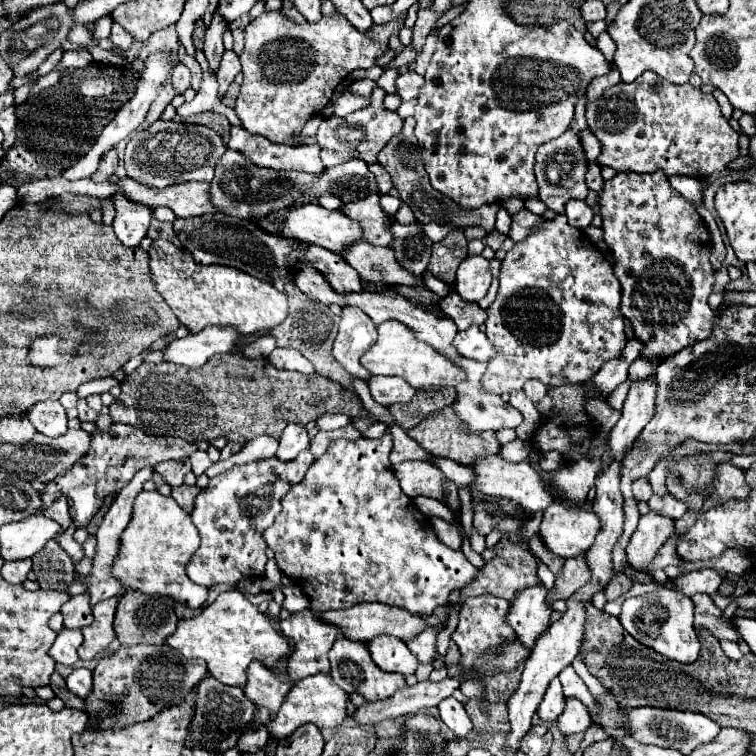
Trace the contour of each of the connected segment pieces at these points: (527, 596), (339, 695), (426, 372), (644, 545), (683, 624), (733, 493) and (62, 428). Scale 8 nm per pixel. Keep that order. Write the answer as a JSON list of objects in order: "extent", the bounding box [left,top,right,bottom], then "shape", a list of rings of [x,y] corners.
[{"extent":[506,584,552,648],"shape":[[[542,584],[524,588],[508,608],[506,620],[514,628],[522,644],[528,648],[532,648],[536,636],[540,636],[540,632],[544,632],[544,628],[548,628],[550,624],[552,608],[546,606],[546,592],[548,590]]]},{"extent":[254,674,350,738],"shape":[[[314,674],[314,676],[308,676],[308,678],[302,678],[300,682],[296,682],[292,686],[292,690],[288,692],[284,704],[280,706],[278,714],[276,714],[276,720],[272,720],[268,716],[268,712],[260,710],[254,714],[254,720],[262,722],[264,726],[268,726],[268,732],[274,736],[274,738],[284,738],[284,736],[290,736],[298,726],[302,724],[316,724],[320,730],[324,728],[336,728],[342,724],[342,720],[346,718],[346,706],[350,702],[350,696],[332,680],[330,674]]]},{"extent":[360,322,464,390],"shape":[[[382,322],[378,326],[378,340],[364,352],[360,364],[374,376],[402,376],[418,390],[442,390],[452,388],[464,380],[464,372],[456,368],[448,358],[440,356],[430,344],[416,338],[410,328],[400,322]]]},{"extent":[626,512,674,572],"shape":[[[654,512],[642,516],[626,548],[630,568],[634,568],[636,572],[648,572],[658,548],[670,538],[672,532],[674,520],[668,520],[666,516],[656,516]]]},{"extent":[618,588,700,664],"shape":[[[658,588],[654,592],[636,596],[636,598],[626,598],[622,604],[622,614],[618,616],[620,624],[624,630],[634,636],[640,644],[652,648],[654,652],[682,662],[682,664],[692,664],[698,658],[700,652],[700,642],[694,632],[694,604],[688,596],[684,596],[678,590],[670,588]]]},{"extent":[702,464,750,512],"shape":[[[718,464],[718,484],[716,484],[716,496],[712,500],[704,502],[702,512],[708,508],[714,508],[718,504],[724,504],[728,500],[744,500],[750,494],[750,486],[744,480],[744,470],[730,466],[730,464]]]},{"extent":[26,400,68,436],"shape":[[[44,400],[34,404],[26,412],[26,418],[40,434],[46,436],[62,436],[68,430],[68,418],[58,400]]]}]

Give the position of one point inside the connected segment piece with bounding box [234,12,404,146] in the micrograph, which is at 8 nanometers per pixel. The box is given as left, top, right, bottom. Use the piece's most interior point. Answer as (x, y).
(291, 70)

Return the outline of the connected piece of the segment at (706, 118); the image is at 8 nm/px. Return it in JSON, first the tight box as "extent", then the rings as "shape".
{"extent":[586,72,738,178],"shape":[[[644,72],[644,74],[640,74],[638,80],[632,82],[632,84],[618,82],[618,84],[614,84],[614,86],[610,86],[608,90],[604,90],[604,94],[602,94],[598,100],[586,104],[586,122],[588,122],[590,132],[598,138],[598,142],[600,142],[600,146],[602,146],[602,152],[600,152],[600,156],[598,156],[596,162],[598,162],[600,166],[610,166],[610,168],[614,168],[616,172],[656,172],[656,170],[662,170],[666,176],[682,174],[682,176],[692,176],[692,178],[706,178],[706,176],[710,176],[710,174],[714,174],[714,172],[726,170],[726,164],[732,162],[734,158],[738,158],[738,132],[734,132],[734,130],[730,128],[728,120],[722,116],[716,98],[714,98],[712,94],[702,92],[700,88],[694,88],[694,86],[688,84],[688,82],[676,86],[676,84],[672,84],[672,82],[656,76],[654,72]]]}

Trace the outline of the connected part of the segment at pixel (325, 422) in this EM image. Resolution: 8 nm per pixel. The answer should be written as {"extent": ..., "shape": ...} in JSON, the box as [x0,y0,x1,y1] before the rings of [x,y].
{"extent":[316,414,350,430],"shape":[[[322,414],[316,420],[316,426],[318,426],[318,430],[334,430],[348,422],[350,422],[350,416],[344,416],[344,414]]]}

